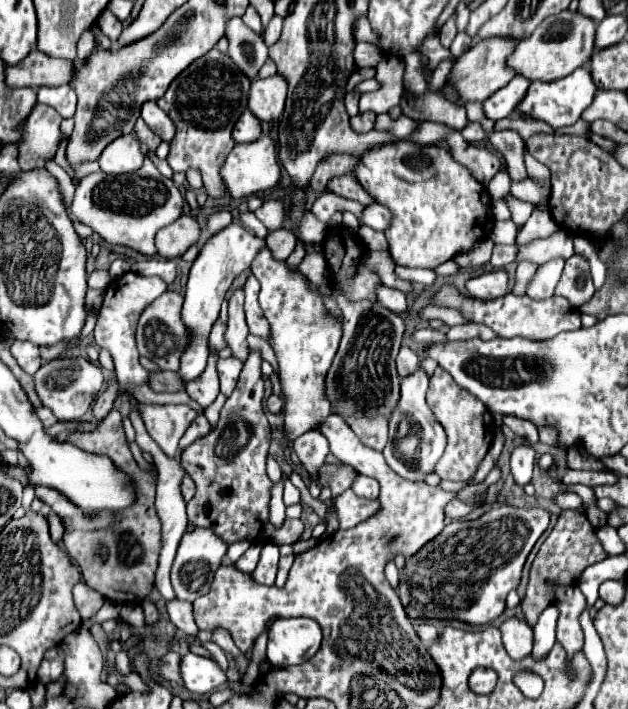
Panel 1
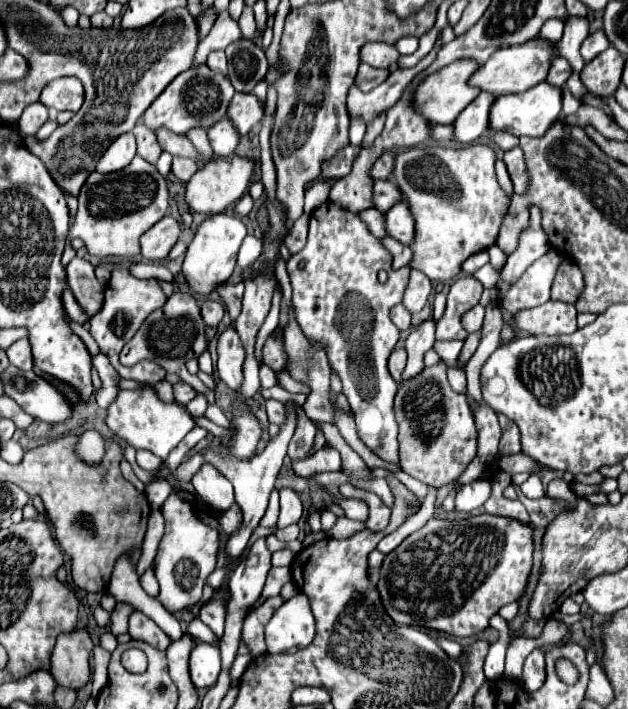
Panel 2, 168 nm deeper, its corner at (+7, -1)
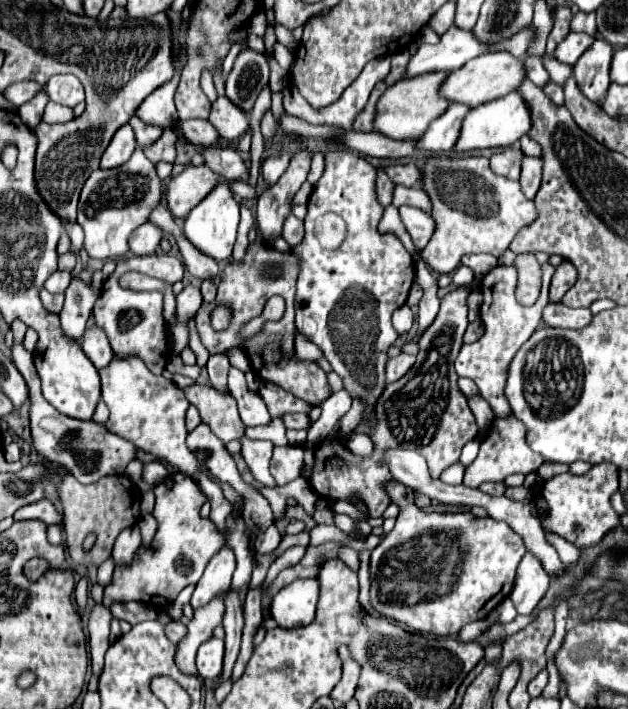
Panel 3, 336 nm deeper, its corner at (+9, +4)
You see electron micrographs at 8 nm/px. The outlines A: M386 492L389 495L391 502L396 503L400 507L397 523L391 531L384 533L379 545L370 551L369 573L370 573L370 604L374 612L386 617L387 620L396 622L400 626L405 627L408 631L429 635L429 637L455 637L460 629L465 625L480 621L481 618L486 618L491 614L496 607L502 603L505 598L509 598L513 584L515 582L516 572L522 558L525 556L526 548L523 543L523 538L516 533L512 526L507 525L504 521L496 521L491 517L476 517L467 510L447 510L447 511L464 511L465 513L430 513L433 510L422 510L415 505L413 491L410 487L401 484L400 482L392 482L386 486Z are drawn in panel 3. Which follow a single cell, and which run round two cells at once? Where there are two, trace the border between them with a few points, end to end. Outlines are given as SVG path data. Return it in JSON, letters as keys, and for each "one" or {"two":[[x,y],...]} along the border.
{"A":"one"}

